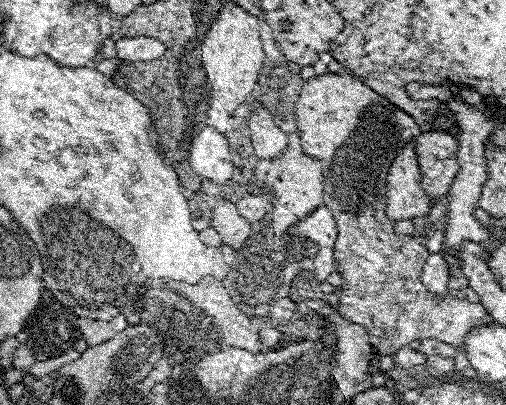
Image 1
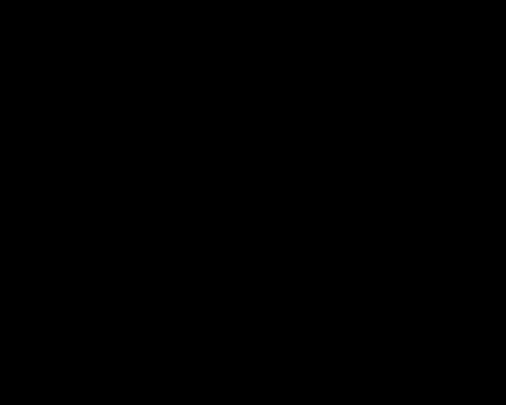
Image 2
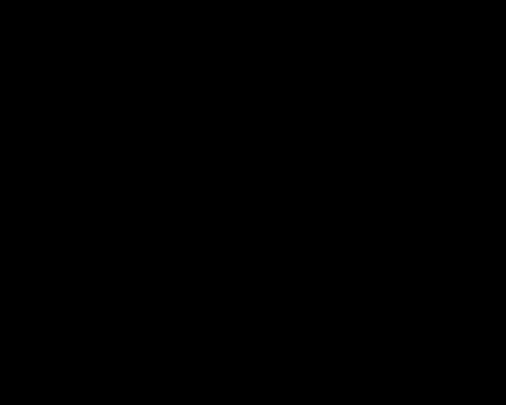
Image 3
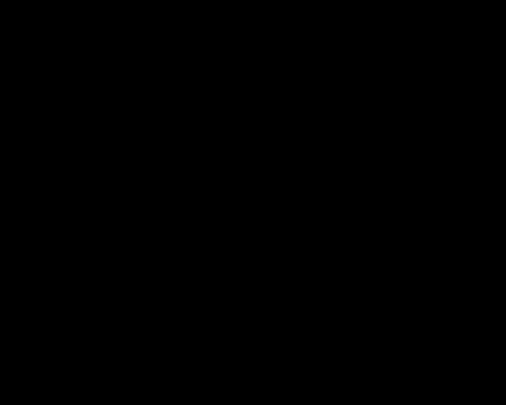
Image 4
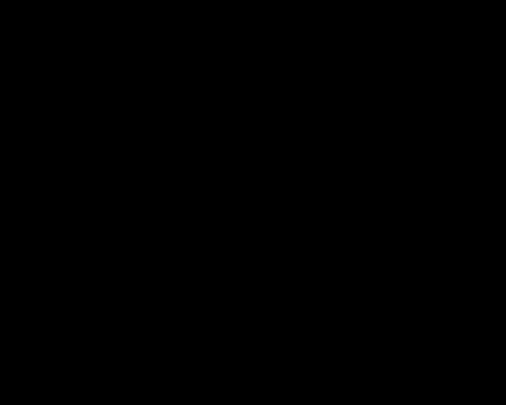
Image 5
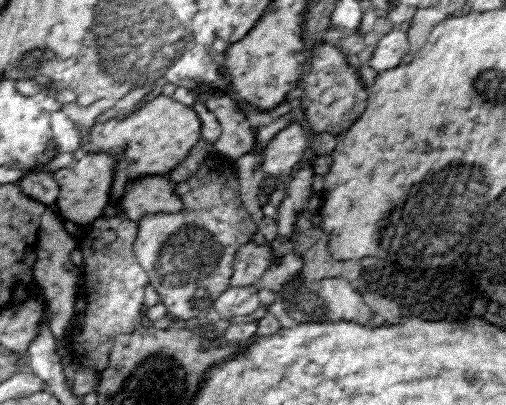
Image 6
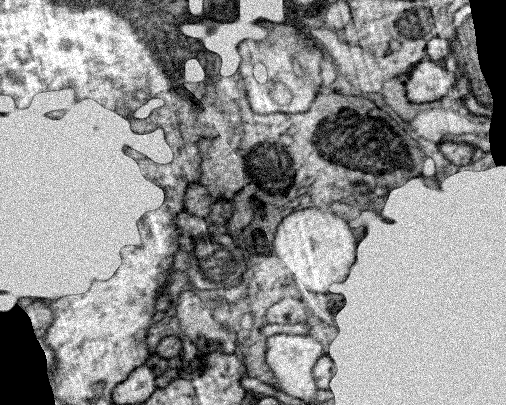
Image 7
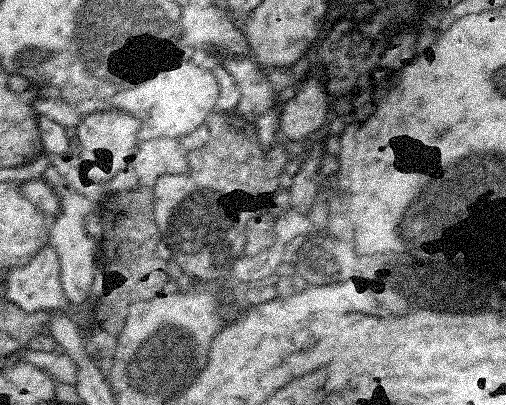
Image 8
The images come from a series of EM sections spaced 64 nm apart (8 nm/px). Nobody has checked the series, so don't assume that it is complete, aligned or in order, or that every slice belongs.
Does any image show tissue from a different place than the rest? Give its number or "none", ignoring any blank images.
7

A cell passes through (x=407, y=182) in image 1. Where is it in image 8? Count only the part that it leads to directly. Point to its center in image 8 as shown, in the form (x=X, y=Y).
(x=106, y=140)

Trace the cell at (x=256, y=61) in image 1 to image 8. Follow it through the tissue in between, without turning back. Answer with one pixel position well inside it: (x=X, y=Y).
(x=280, y=30)

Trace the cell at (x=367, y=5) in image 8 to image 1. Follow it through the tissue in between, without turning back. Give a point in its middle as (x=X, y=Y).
(x=144, y=49)

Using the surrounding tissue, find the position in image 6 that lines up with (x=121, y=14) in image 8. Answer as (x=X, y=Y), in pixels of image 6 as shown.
(x=134, y=12)

